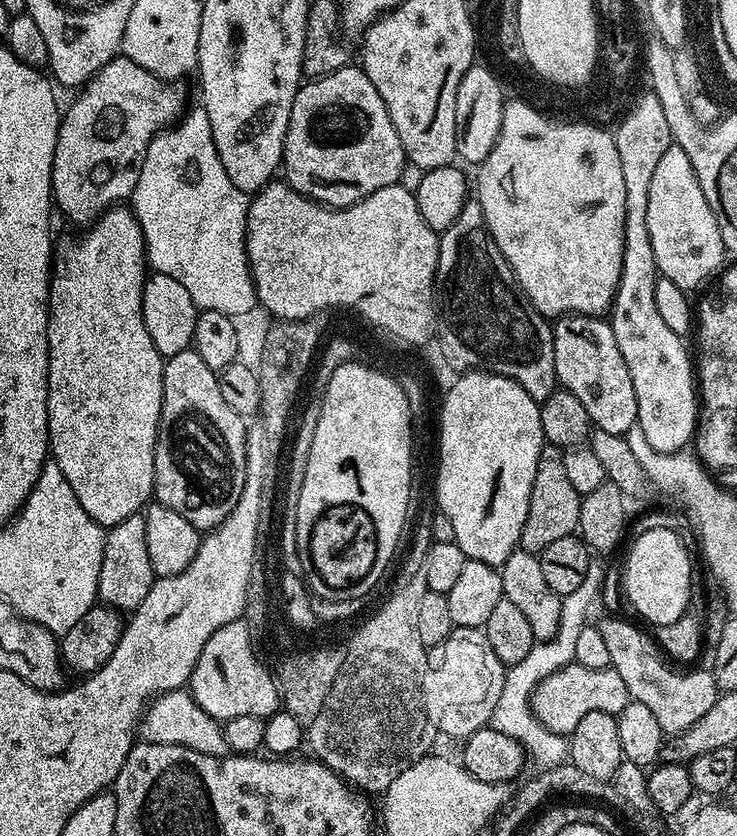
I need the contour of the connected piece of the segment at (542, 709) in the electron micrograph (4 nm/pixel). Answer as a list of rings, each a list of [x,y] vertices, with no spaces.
[[[573,662],[538,682],[538,686],[532,692],[532,713],[538,718],[538,722],[542,722],[542,726],[546,726],[546,730],[567,737],[585,714],[591,714],[593,710],[602,710],[602,714],[617,717],[628,702],[626,682],[622,682],[618,670],[611,666],[587,668]]]

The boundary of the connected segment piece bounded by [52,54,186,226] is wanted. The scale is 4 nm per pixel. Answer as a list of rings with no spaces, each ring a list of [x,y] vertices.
[[[117,54],[75,93],[76,101],[65,107],[60,117],[52,163],[52,198],[59,215],[61,212],[72,224],[88,226],[99,220],[101,212],[131,197],[153,137],[177,123],[185,111],[186,105],[176,87],[175,83],[159,80],[142,66],[130,62],[130,58]]]

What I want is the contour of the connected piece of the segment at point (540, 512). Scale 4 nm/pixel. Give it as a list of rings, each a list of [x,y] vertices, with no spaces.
[[[545,443],[538,454],[538,470],[534,474],[534,486],[530,490],[530,506],[526,510],[526,522],[522,526],[519,547],[526,552],[537,554],[546,550],[546,546],[558,542],[558,538],[573,535],[579,526],[579,508],[581,496],[578,490],[566,478],[564,452],[553,444]]]

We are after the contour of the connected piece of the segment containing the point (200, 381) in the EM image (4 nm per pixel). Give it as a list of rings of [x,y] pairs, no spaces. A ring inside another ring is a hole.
[[[195,350],[179,352],[165,359],[160,429],[154,450],[152,491],[155,503],[174,510],[174,514],[182,514],[186,522],[201,530],[217,528],[232,513],[240,500],[246,478],[246,420],[234,414],[223,400],[218,390],[217,375],[217,369],[206,366]]]

